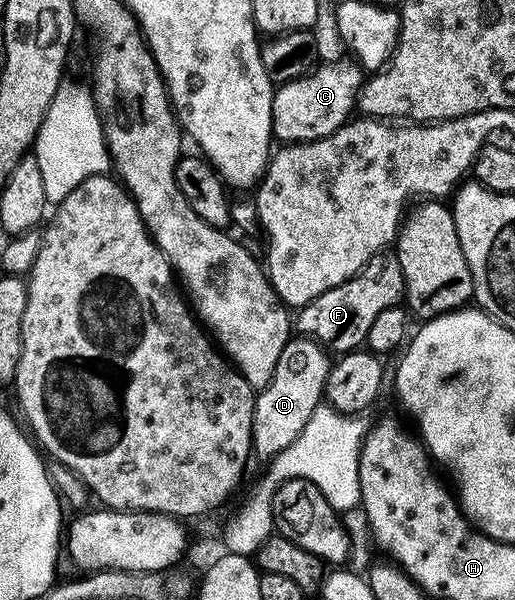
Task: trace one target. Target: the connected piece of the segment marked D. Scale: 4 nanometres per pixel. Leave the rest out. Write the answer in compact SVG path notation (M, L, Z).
M302 335L288 340L285 351L281 351L281 359L277 359L273 379L264 389L256 392L253 407L253 434L289 433L288 435L296 435L304 431L310 416L324 400L326 377L330 373L332 364L328 350L316 341Z

